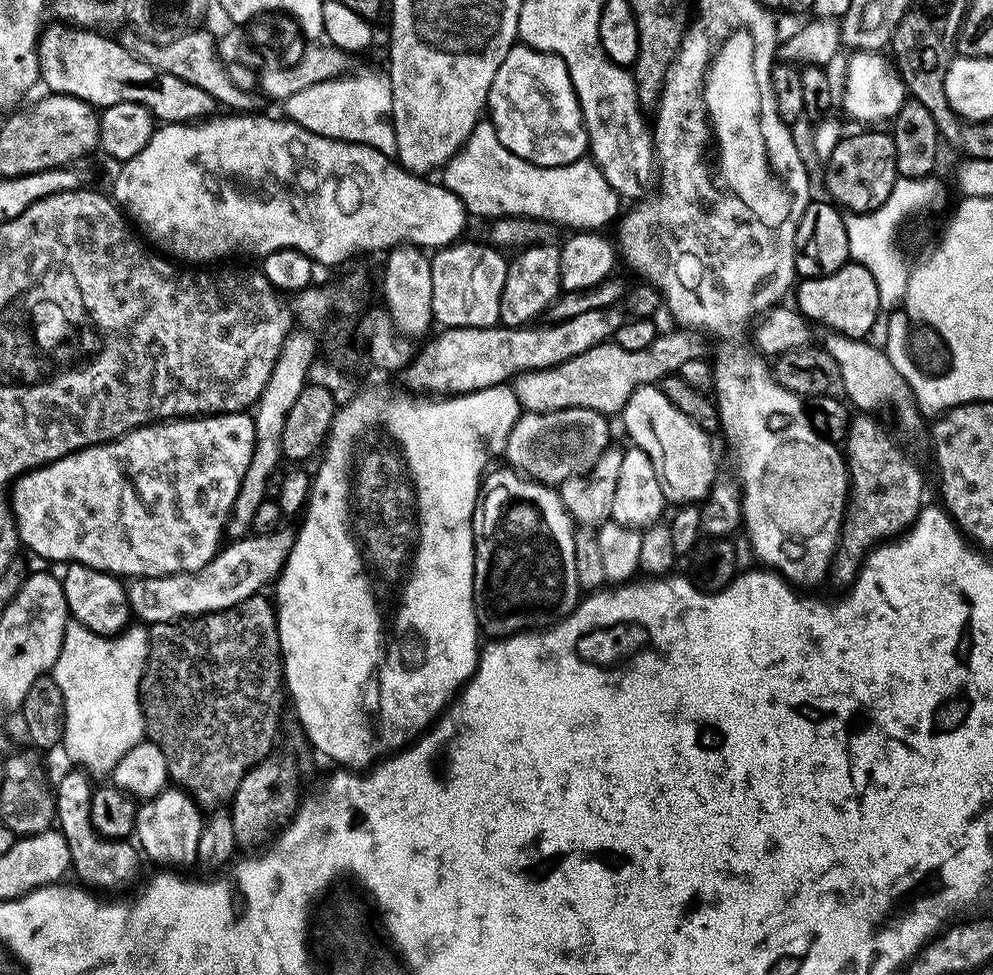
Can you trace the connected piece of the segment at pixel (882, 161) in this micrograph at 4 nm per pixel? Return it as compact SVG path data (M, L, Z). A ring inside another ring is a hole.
M887 131L845 135L834 146L824 166L824 188L829 192L827 195L849 213L869 212L886 202L895 184L897 174L894 142Z

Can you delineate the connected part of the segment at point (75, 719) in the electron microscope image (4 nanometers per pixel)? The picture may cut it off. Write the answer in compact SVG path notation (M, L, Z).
M69 622L66 626L66 630L64 631L64 641L62 642L62 650L58 654L58 658L56 659L56 664L52 667L50 675L54 678L54 682L58 682L59 688L62 689L62 698L66 698L66 726L64 727L64 738L62 741L62 752L65 752L66 755L69 756L70 759L73 760L73 765L79 766L83 771L91 774L93 777L100 776L103 774L111 774L114 770L114 766L118 766L118 758L122 758L122 754L126 754L126 750L130 750L134 747L134 745L140 743L141 740L145 739L146 733L144 730L144 715L142 714L142 710L140 709L140 679L142 678L142 674L144 673L144 667L146 666L146 662L148 661L148 628L144 626L138 626L140 628L135 628L135 626L129 626L124 629L123 632L117 632L111 636L103 636L102 634L98 634L94 630L90 630L86 626L82 626L81 624L75 622Z

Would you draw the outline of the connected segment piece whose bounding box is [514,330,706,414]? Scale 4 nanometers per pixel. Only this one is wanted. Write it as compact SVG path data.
M661 331L646 350L622 350L622 346L615 342L605 342L552 368L522 372L514 380L514 391L521 409L524 412L546 412L579 408L597 414L623 413L630 394L636 388L655 385L665 376L679 373L690 358L705 355L705 337L701 333L675 331Z

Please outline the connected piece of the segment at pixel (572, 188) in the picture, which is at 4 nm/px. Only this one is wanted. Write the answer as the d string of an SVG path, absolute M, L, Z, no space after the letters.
M491 119L476 121L474 130L459 152L444 165L442 184L461 197L467 192L504 192L503 215L530 216L533 220L547 220L553 226L561 224L568 230L604 230L621 215L622 198L612 189L602 170L591 159L575 160L566 166L543 168L518 158L498 142Z

